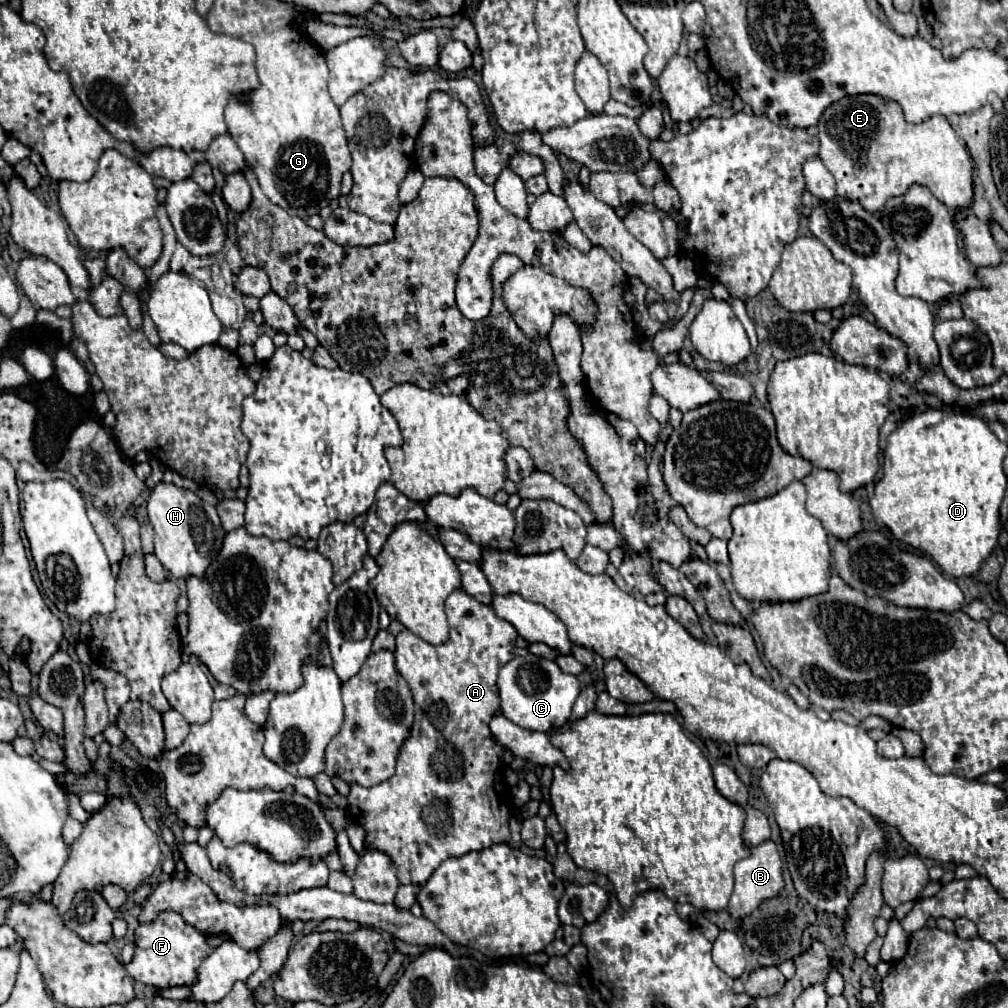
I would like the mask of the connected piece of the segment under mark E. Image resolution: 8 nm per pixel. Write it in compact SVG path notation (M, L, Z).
M854 95L832 103L818 123L820 139L820 161L832 171L836 179L836 193L842 199L858 201L866 211L878 213L884 209L890 197L904 195L912 185L928 187L940 203L948 209L970 209L974 203L974 161L964 143L942 115L934 115L924 123L908 123L902 107L896 101L878 95Z

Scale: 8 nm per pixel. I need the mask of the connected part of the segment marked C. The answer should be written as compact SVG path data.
M532 653L508 661L500 669L496 685L500 695L500 713L520 727L542 733L550 733L566 725L572 715L572 705L580 693L580 683L574 675L562 673L554 661Z

